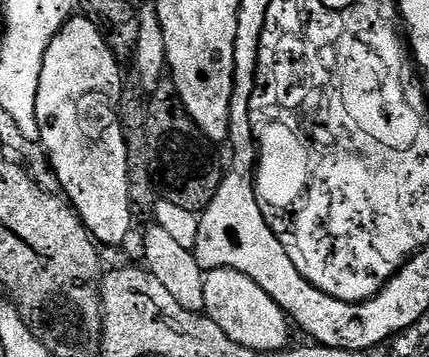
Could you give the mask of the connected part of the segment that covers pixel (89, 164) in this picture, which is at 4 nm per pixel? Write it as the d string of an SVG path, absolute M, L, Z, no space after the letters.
M74 17L68 19L63 25L63 29L59 29L59 33L51 41L51 45L47 49L47 53L43 57L43 73L39 73L39 93L35 101L35 117L39 117L39 140L40 146L43 148L49 166L53 168L57 174L57 180L61 183L61 191L64 198L68 200L78 217L85 222L85 228L93 234L93 238L98 244L109 247L117 247L129 235L129 230L135 224L135 218L128 205L128 165L127 165L127 145L123 137L123 129L120 128L120 117L118 115L118 107L120 105L120 95L123 80L122 64L111 53L111 49L107 45L103 32L96 27L91 21L87 21L84 17Z

